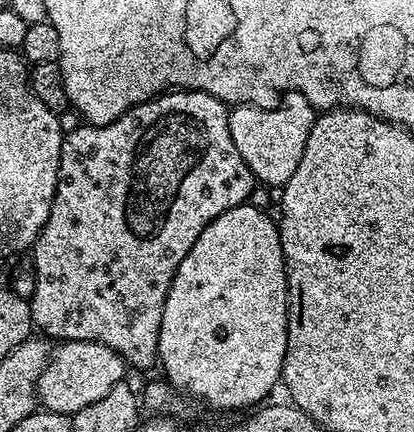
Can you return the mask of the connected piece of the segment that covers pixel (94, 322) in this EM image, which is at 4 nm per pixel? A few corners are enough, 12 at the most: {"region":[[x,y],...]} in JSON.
{"region":[[206,92],[64,133],[34,329],[158,363],[253,171]]}

